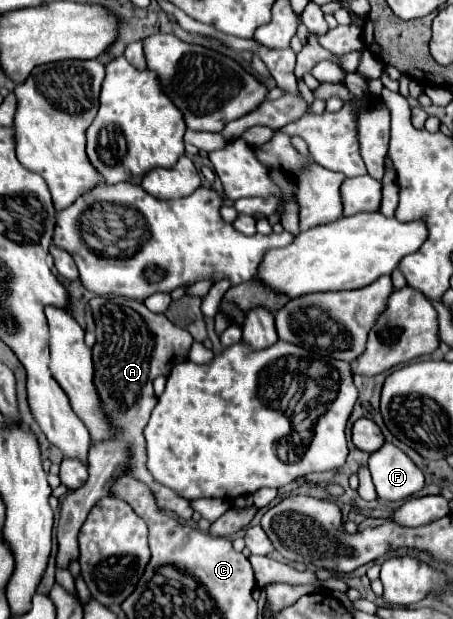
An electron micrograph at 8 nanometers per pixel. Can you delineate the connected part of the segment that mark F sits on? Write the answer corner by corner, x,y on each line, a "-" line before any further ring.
385,443
369,457
369,471
379,499
401,501
423,489
421,469
395,445

